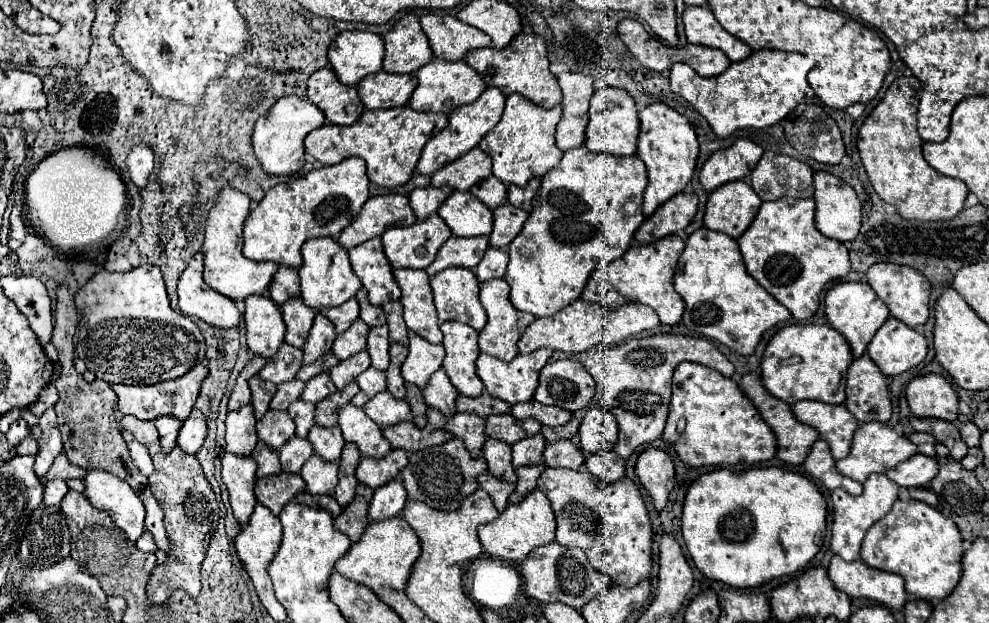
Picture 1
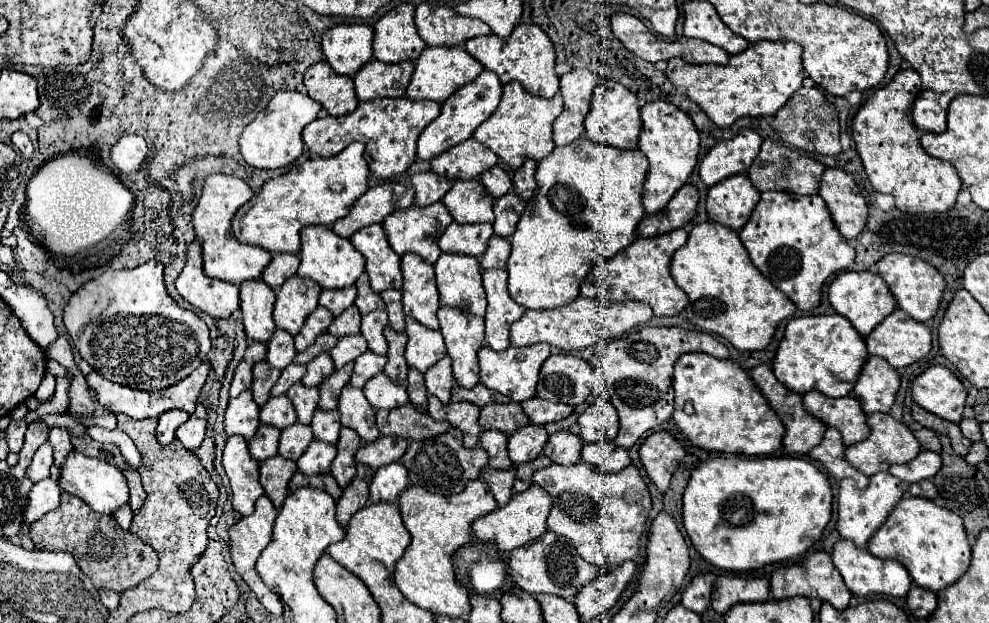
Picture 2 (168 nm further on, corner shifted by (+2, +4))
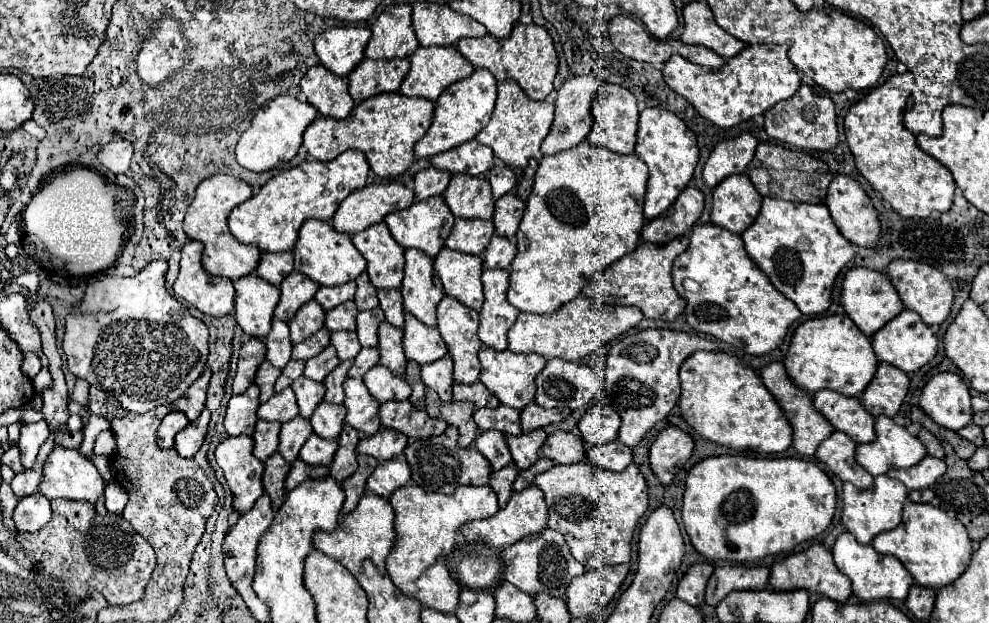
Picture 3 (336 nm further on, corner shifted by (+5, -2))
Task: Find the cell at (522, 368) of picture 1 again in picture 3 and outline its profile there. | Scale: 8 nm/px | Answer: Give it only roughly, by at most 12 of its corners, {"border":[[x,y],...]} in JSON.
{"border":[[479,352],[481,382],[511,408],[535,398],[541,354]]}

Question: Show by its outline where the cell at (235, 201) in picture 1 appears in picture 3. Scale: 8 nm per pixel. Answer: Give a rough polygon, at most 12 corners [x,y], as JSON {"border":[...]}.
{"border":[[229,174],[197,186],[183,230],[205,244],[209,274],[239,280],[257,246],[229,234],[229,212],[253,196]]}

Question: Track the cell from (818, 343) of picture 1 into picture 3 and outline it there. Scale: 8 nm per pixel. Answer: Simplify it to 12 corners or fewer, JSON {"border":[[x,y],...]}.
{"border":[[847,314],[797,326],[785,368],[809,394],[859,396],[879,360]]}

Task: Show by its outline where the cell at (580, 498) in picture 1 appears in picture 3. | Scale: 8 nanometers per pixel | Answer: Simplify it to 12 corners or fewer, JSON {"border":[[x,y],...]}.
{"border":[[587,460],[535,484],[587,570],[629,562],[647,484]]}

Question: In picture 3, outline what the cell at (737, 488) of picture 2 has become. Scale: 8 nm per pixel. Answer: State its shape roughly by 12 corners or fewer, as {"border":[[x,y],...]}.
{"border":[[709,456],[683,522],[711,562],[789,552],[833,520],[801,458]]}

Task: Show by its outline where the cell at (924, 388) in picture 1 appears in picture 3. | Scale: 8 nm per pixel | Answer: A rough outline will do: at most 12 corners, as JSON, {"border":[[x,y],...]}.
{"border":[[953,372],[933,376],[919,406],[939,426],[973,418],[971,394]]}

